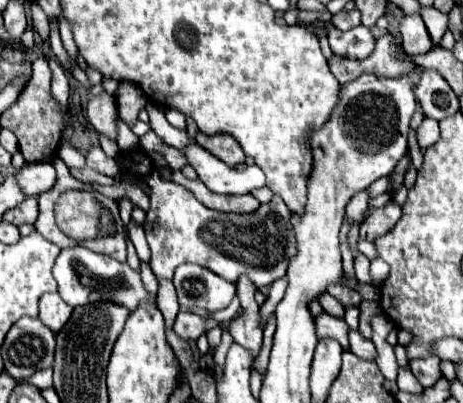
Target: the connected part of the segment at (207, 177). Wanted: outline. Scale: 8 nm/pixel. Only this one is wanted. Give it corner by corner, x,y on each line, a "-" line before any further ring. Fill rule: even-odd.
198,144
186,146
182,154
196,170
198,178
216,194
250,194
266,184
264,172
256,164
246,166
244,170
230,168

